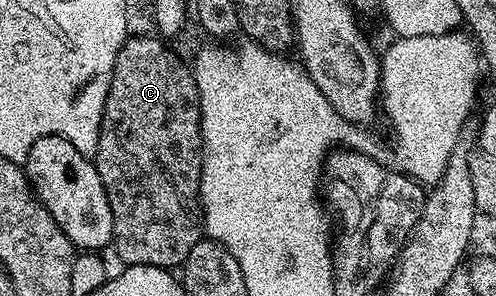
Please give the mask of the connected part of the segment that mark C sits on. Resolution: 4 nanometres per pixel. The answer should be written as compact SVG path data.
M129 34L128 40L122 45L114 63L114 73L110 81L110 93L106 93L106 105L102 113L102 125L98 133L98 149L94 162L98 173L102 177L102 185L106 189L106 197L110 201L112 210L112 241L111 246L116 247L116 255L121 259L121 264L129 267L150 265L165 269L179 268L190 257L190 249L205 234L204 209L200 205L200 165L204 150L204 138L200 136L200 94L196 77L191 66L188 67L167 47L159 38L151 39L148 35Z

